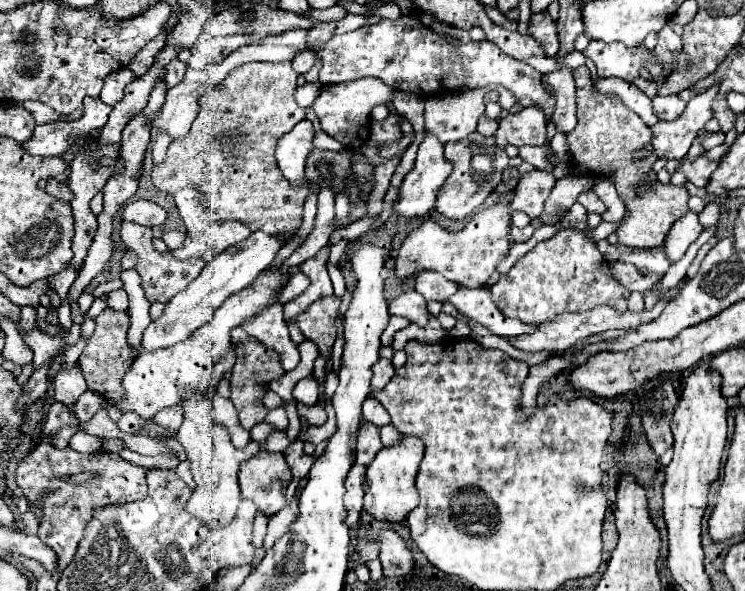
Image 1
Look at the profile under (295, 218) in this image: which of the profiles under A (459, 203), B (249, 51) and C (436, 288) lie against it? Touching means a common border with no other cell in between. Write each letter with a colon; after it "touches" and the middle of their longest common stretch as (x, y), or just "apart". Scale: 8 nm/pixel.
A: apart
B: touches (258, 61)
C: apart

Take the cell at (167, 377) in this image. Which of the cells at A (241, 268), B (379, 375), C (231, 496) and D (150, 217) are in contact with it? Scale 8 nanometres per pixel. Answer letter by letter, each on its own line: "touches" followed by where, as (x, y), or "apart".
A: touches (209, 319)
B: apart
C: touches (191, 395)
D: apart

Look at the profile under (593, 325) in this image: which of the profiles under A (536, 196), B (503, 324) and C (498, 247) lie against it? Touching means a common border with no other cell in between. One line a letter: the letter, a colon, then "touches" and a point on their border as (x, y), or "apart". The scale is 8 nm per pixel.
A: apart
B: touches (521, 335)
C: apart

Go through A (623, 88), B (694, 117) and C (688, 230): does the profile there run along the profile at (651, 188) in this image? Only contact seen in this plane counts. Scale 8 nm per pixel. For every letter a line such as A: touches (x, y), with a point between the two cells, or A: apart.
A: touches (622, 103)
B: touches (643, 147)
C: touches (672, 226)

